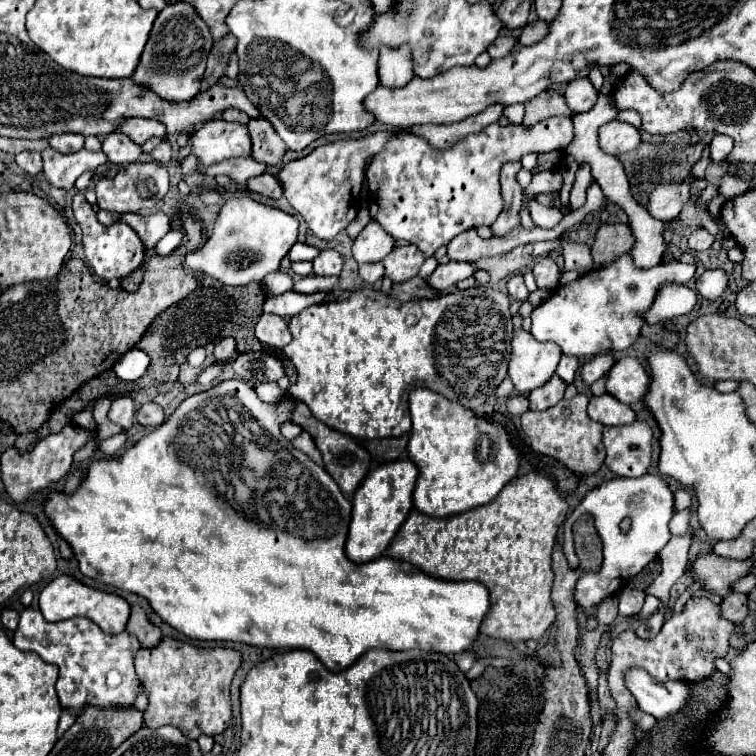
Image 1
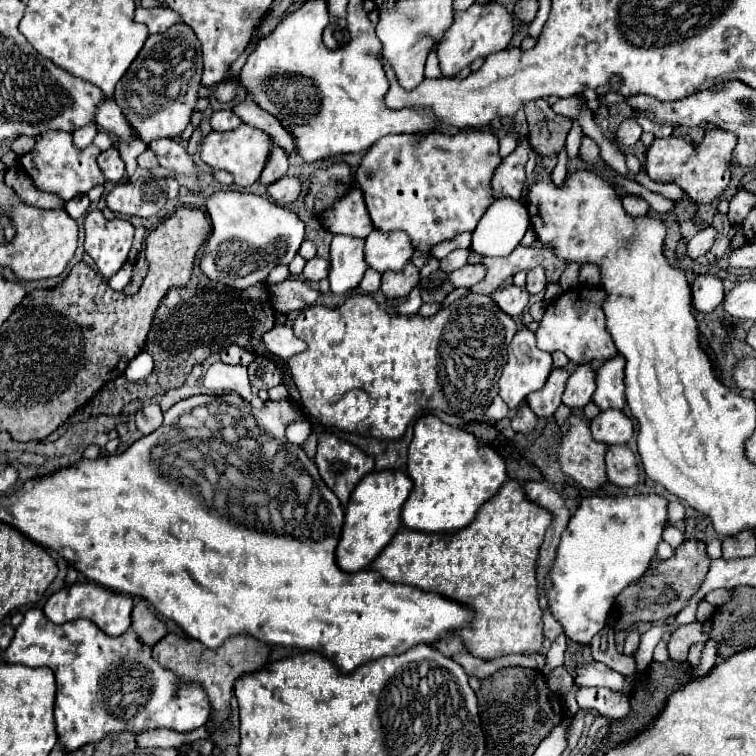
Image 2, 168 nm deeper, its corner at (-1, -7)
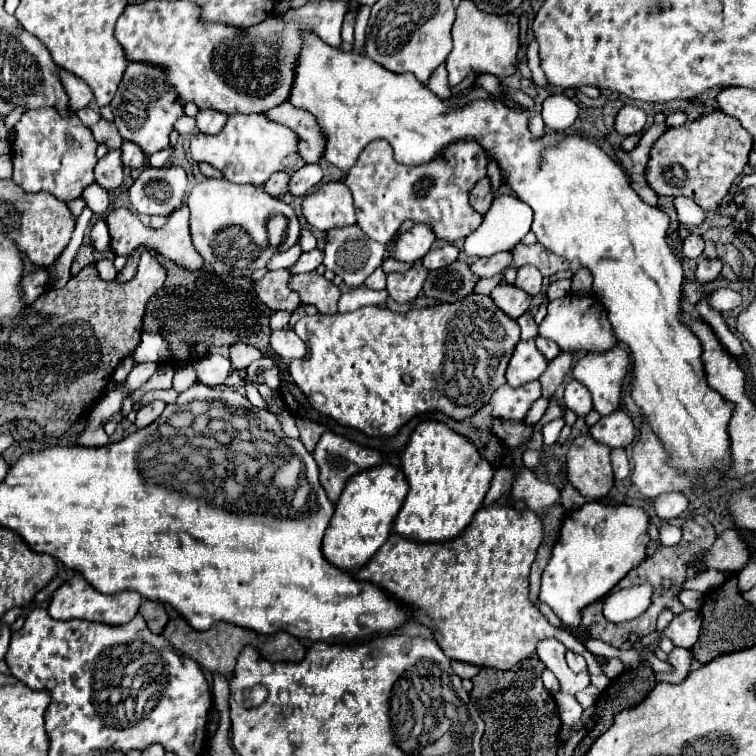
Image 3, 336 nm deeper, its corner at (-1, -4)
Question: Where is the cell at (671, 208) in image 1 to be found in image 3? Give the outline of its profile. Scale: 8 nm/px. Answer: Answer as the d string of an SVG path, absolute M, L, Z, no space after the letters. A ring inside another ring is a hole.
M714 111L696 121L686 121L680 127L670 127L650 149L646 181L658 195L688 195L702 209L714 211L730 191L734 179L748 163L752 135L740 127L738 119Z

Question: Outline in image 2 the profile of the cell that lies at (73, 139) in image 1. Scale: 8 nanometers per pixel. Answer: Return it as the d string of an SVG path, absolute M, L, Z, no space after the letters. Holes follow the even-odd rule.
M96 124L92 126L82 126L82 128L78 128L76 132L74 132L74 144L78 146L78 148L86 148L92 140L94 140L94 136L96 136Z

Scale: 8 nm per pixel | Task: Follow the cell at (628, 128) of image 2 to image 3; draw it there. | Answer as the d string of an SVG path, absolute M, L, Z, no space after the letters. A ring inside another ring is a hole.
M626 105L620 109L618 117L616 117L616 131L622 135L622 137L630 137L630 135L636 135L642 131L646 123L646 113L638 107L632 107L632 105Z

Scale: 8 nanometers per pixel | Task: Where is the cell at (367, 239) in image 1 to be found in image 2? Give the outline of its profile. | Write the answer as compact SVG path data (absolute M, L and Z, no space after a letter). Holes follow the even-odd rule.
M372 230L372 234L366 238L366 260L370 262L370 268L378 272L388 270L402 270L414 254L414 246L406 232L378 232Z

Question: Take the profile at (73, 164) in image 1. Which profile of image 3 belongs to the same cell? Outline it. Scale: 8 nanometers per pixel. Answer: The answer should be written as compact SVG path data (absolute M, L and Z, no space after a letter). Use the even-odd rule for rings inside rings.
M54 109L24 111L16 123L16 139L12 143L14 183L26 193L46 191L60 201L70 201L82 195L86 185L94 183L96 139L88 127L84 127L76 115L60 117Z

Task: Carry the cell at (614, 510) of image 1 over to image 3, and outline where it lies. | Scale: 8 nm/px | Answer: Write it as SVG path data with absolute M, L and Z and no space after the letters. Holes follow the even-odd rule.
M588 501L580 509L568 511L552 557L542 573L540 601L546 603L558 619L578 629L582 625L582 607L602 599L630 569L646 557L650 515L634 505L604 505Z

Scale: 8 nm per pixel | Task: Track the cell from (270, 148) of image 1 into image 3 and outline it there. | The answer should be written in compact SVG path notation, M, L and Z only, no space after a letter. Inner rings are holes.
M274 173L274 175L270 175L270 179L264 183L264 189L272 197L288 193L288 175L286 173Z

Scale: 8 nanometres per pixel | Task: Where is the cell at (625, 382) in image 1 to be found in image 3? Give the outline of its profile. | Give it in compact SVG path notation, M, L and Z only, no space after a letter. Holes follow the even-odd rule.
M616 345L600 355L584 355L576 363L572 375L592 393L594 409L598 409L600 415L610 415L620 407L620 395L628 369L630 355L624 347Z

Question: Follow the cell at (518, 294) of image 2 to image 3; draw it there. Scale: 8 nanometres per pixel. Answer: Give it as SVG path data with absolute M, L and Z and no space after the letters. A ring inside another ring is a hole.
M508 283L494 287L490 297L512 319L518 319L520 315L524 315L528 311L530 301L532 301L532 297L526 295L526 291L514 287L514 285L508 285Z

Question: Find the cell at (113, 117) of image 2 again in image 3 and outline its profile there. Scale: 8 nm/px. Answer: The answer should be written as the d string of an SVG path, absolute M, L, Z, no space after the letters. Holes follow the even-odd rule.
M62 71L62 83L64 83L64 89L70 97L70 105L72 105L72 111L80 111L80 109L86 109L92 101L94 101L94 93L92 89L76 75L68 73L68 71Z

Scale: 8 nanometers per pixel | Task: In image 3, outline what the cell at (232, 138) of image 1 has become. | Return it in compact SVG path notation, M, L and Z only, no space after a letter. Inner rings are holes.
M262 113L230 115L228 123L218 135L196 133L190 141L190 155L194 161L206 161L224 173L224 179L232 183L264 185L274 171L294 173L304 165L296 151L298 137L288 127L266 119Z

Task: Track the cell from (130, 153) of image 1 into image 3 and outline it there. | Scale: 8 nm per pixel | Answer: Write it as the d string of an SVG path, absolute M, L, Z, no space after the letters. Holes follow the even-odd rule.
M114 149L108 151L102 159L98 159L96 163L96 183L102 185L104 189L116 189L122 183L124 177L124 165L122 165L122 151Z

